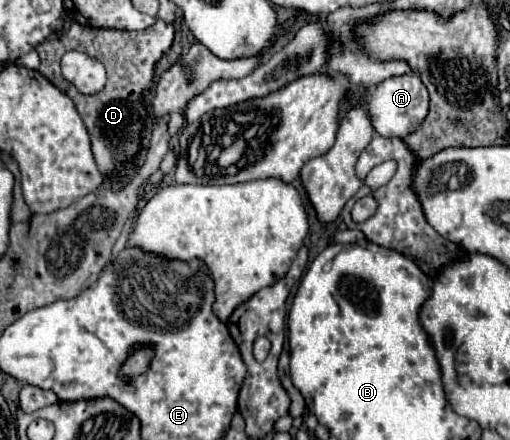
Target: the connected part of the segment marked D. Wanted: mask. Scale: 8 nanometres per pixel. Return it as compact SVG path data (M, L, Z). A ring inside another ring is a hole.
M156 19L156 23L142 31L118 31L118 29L98 29L98 27L86 27L76 21L70 23L68 31L60 35L54 41L44 41L36 47L40 55L40 73L52 81L62 93L76 95L74 87L68 85L68 81L60 73L60 59L68 51L80 51L96 61L100 61L106 67L106 87L96 95L82 95L80 99L72 99L86 129L92 139L92 151L94 159L100 167L100 171L110 177L114 167L126 159L132 159L136 151L140 149L140 131L142 121L146 117L144 107L140 107L142 91L150 85L154 75L154 63L168 51L174 39L174 27L162 19Z

